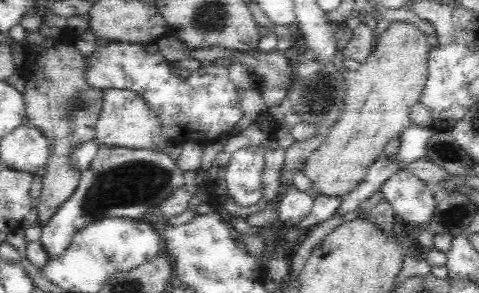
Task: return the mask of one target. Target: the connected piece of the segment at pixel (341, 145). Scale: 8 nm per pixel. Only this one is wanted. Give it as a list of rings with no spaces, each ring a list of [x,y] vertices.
[[[394,20],[379,34],[370,56],[355,71],[346,70],[349,96],[346,112],[331,129],[327,140],[301,167],[312,199],[343,199],[354,193],[366,177],[367,169],[385,154],[390,140],[413,126],[410,112],[420,103],[427,81],[431,46],[428,34],[410,20]]]

